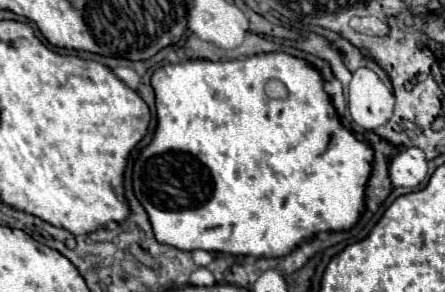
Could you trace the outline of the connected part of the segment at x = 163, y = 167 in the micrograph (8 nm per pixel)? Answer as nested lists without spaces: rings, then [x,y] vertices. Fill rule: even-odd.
[[[284,52],[256,54],[250,58],[226,60],[226,62],[186,60],[186,62],[166,64],[166,66],[158,68],[152,74],[150,84],[154,88],[158,124],[156,124],[152,142],[148,146],[144,146],[140,150],[138,160],[134,160],[132,188],[134,188],[134,196],[144,206],[144,210],[150,218],[154,236],[160,244],[170,244],[178,250],[198,250],[200,248],[206,252],[222,252],[222,254],[232,254],[232,256],[248,256],[250,254],[256,258],[278,258],[278,256],[290,254],[292,248],[296,248],[304,238],[310,238],[316,232],[348,230],[348,228],[352,228],[352,224],[356,224],[356,220],[360,216],[360,192],[364,192],[364,180],[368,180],[368,164],[372,164],[372,148],[368,148],[368,142],[356,140],[354,132],[340,124],[340,118],[336,116],[336,110],[332,106],[332,100],[324,92],[320,72],[316,68],[312,68],[308,62],[288,56]],[[272,78],[280,80],[288,88],[288,98],[272,100],[266,96],[264,84]],[[218,226],[228,228],[228,232],[214,232],[214,228],[218,228]]]

